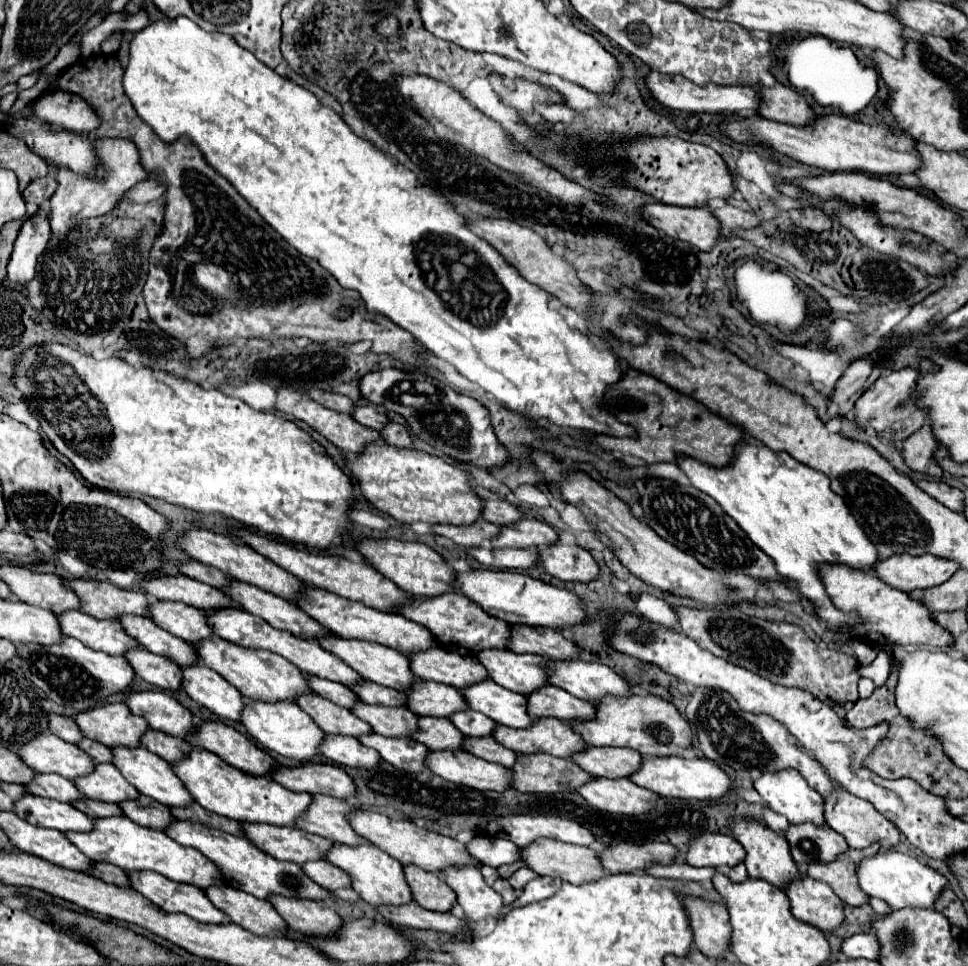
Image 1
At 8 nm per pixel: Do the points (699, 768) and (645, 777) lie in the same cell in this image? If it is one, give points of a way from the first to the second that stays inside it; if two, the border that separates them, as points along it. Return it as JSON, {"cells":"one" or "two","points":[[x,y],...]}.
{"cells":"one","points":[[682,771],[672,766]]}

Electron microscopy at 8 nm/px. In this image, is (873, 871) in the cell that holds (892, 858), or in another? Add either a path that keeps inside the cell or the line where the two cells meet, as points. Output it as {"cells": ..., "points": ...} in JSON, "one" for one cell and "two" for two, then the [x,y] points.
{"cells":"one","points":[[883,868]]}

